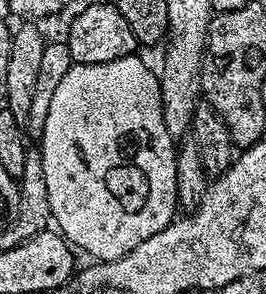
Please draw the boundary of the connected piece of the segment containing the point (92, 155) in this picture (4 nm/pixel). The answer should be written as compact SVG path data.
M137 54L120 56L118 60L108 60L102 64L80 65L76 62L63 74L63 82L55 89L51 110L47 110L47 122L45 123L45 135L40 141L43 170L47 182L47 193L50 198L50 210L52 219L62 236L69 241L74 249L82 248L85 252L93 255L94 261L114 260L123 258L139 242L147 242L151 234L159 234L169 224L173 223L179 212L176 188L176 160L178 149L175 147L175 140L168 133L167 126L164 125L164 114L161 109L160 79L156 71L153 72L137 57Z

